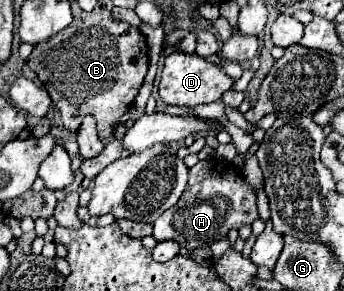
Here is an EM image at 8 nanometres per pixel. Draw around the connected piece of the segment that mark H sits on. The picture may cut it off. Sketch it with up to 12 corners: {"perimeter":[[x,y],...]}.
{"perimeter":[[200,160],[154,222],[194,250],[252,224],[256,196],[228,160]]}

